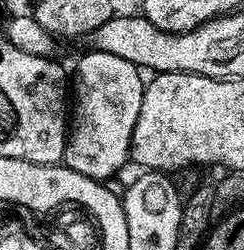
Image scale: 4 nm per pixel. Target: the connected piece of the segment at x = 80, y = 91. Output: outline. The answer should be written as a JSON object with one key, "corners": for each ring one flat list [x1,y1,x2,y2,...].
{"corners":[[92,49,89,50,89,55,84,55,76,63,76,79,74,75,74,106,70,111,70,130,68,133,68,144,64,147,63,166,74,169,74,173,82,173,91,179,99,179,108,181,111,175,116,175,124,167,124,162,127,164,130,159,132,150,132,134,134,133,134,125,138,121,138,109,142,109,142,97,144,96,145,80,140,80,142,75,141,68,136,67,130,61,122,61,122,57,114,57,114,53,102,53,101,51]]}

